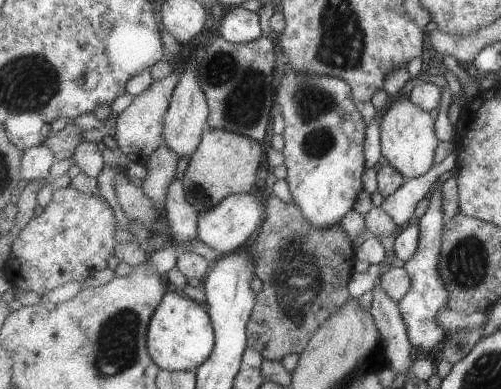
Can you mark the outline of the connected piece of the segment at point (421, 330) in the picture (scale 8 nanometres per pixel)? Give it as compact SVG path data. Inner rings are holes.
M440 184L434 187L430 193L430 207L428 211L419 219L420 239L416 255L404 263L406 271L412 279L412 287L406 297L399 301L399 308L402 317L406 322L410 343L420 347L426 353L442 343L448 337L449 332L444 331L435 321L439 311L450 310L448 301L451 300L451 290L448 289L447 282L440 273L440 255L443 252L443 235L447 220L442 213L444 209L444 199L442 199L442 189Z

